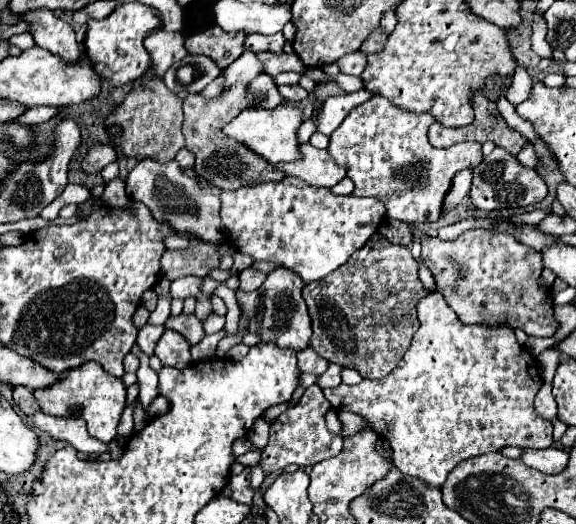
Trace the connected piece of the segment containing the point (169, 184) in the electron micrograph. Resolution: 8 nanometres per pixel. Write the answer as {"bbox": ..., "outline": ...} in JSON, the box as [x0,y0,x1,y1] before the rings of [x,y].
{"bbox":[126,157,226,241],"outline":[[[144,157],[126,177],[126,193],[130,199],[142,201],[154,211],[156,219],[162,219],[170,223],[172,227],[178,227],[178,231],[198,231],[202,239],[222,239],[226,241],[226,233],[222,231],[220,221],[220,189],[210,187],[198,187],[194,179],[182,175],[180,165],[176,159],[170,159],[166,163],[160,163],[156,159]]]}

